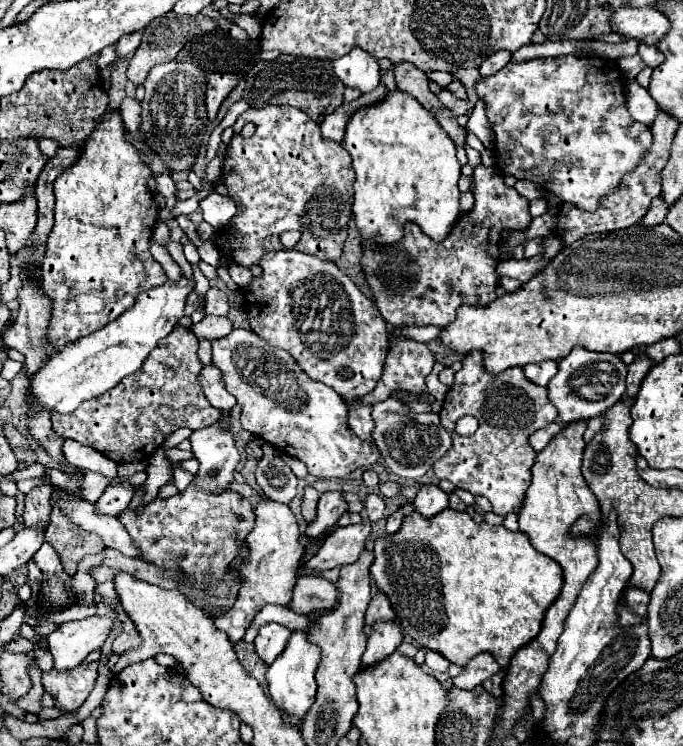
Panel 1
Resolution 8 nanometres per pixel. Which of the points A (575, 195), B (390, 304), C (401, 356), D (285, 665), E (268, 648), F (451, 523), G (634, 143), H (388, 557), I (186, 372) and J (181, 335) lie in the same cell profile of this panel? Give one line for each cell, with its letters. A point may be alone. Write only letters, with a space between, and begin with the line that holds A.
A G
B
C
D
E
F H
I J

